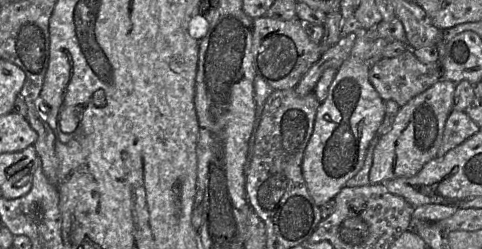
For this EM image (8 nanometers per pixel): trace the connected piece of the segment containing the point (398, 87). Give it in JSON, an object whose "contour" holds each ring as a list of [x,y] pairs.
{"contour":[[[411,49],[405,50],[396,57],[383,57],[369,69],[369,81],[380,97],[384,101],[394,100],[400,107],[440,79],[442,79],[440,64],[421,62]]]}

